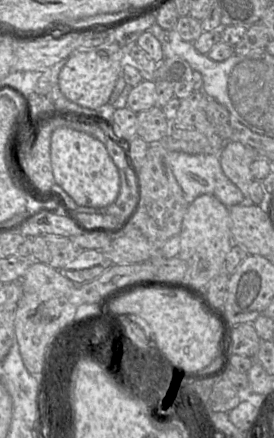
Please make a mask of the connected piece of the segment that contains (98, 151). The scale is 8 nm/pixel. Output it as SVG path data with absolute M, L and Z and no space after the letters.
M59 127L51 135L50 159L56 184L78 205L107 207L116 201L120 190L119 169L105 144L97 138L70 127Z

